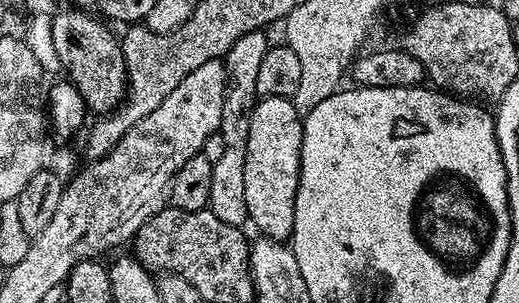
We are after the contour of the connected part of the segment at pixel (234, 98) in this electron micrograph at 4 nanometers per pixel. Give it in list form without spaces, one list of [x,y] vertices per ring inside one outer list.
[[[266,31],[250,32],[228,50],[227,55],[222,57],[223,69],[225,70],[225,94],[221,102],[221,122],[219,123],[218,135],[225,138],[225,150],[221,158],[211,165],[213,178],[209,182],[209,202],[207,208],[221,222],[225,222],[234,228],[243,228],[248,223],[249,217],[245,206],[245,146],[249,138],[249,122],[251,111],[260,101],[257,94],[257,74],[261,70],[261,61],[269,47]]]

